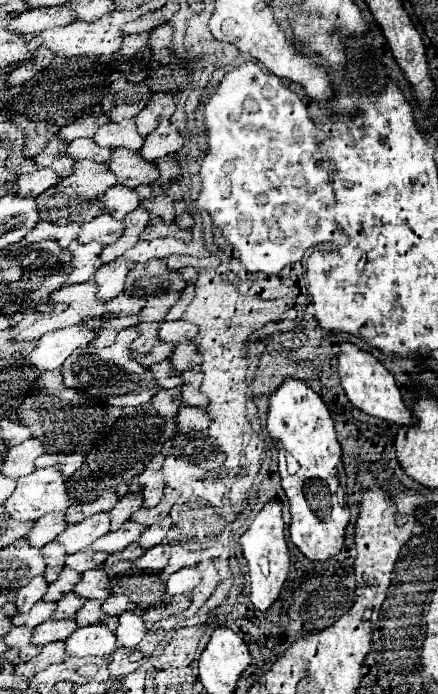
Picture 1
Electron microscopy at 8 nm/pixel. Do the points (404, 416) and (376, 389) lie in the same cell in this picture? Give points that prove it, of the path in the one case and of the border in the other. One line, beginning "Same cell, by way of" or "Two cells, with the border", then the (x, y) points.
Same cell, by way of (388, 406)

